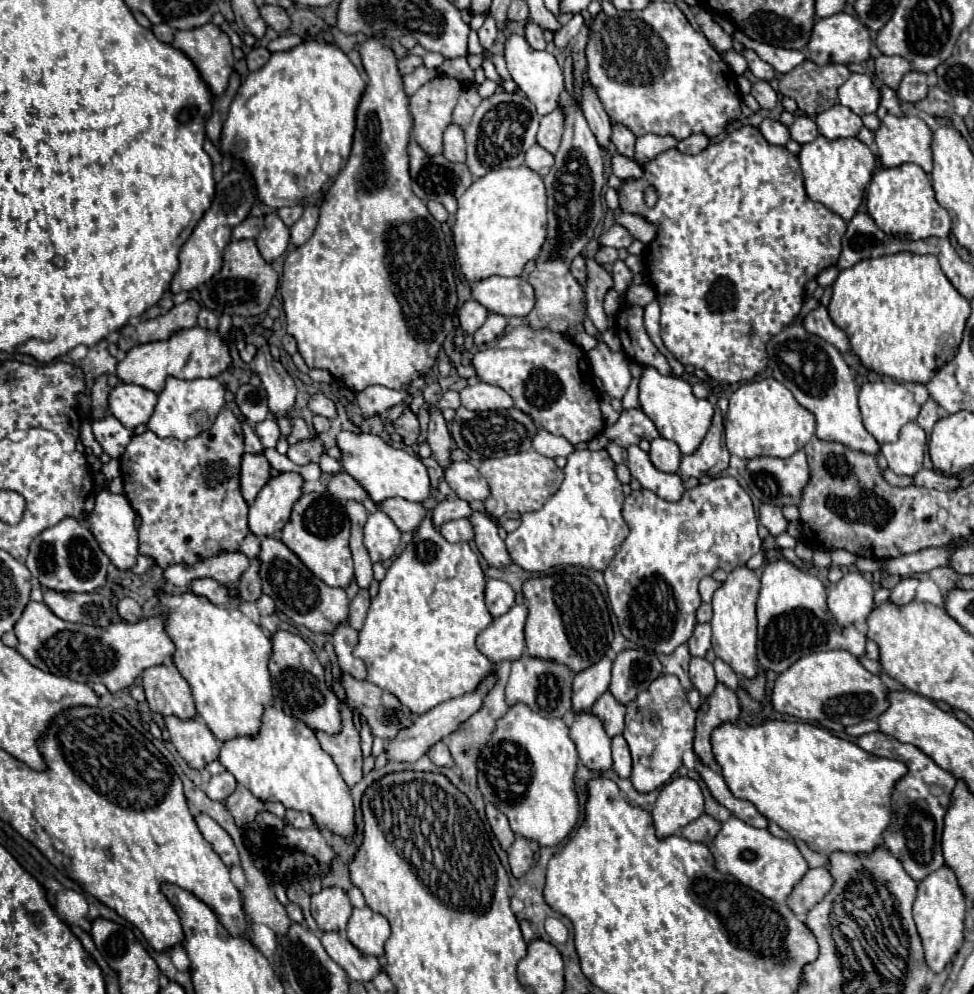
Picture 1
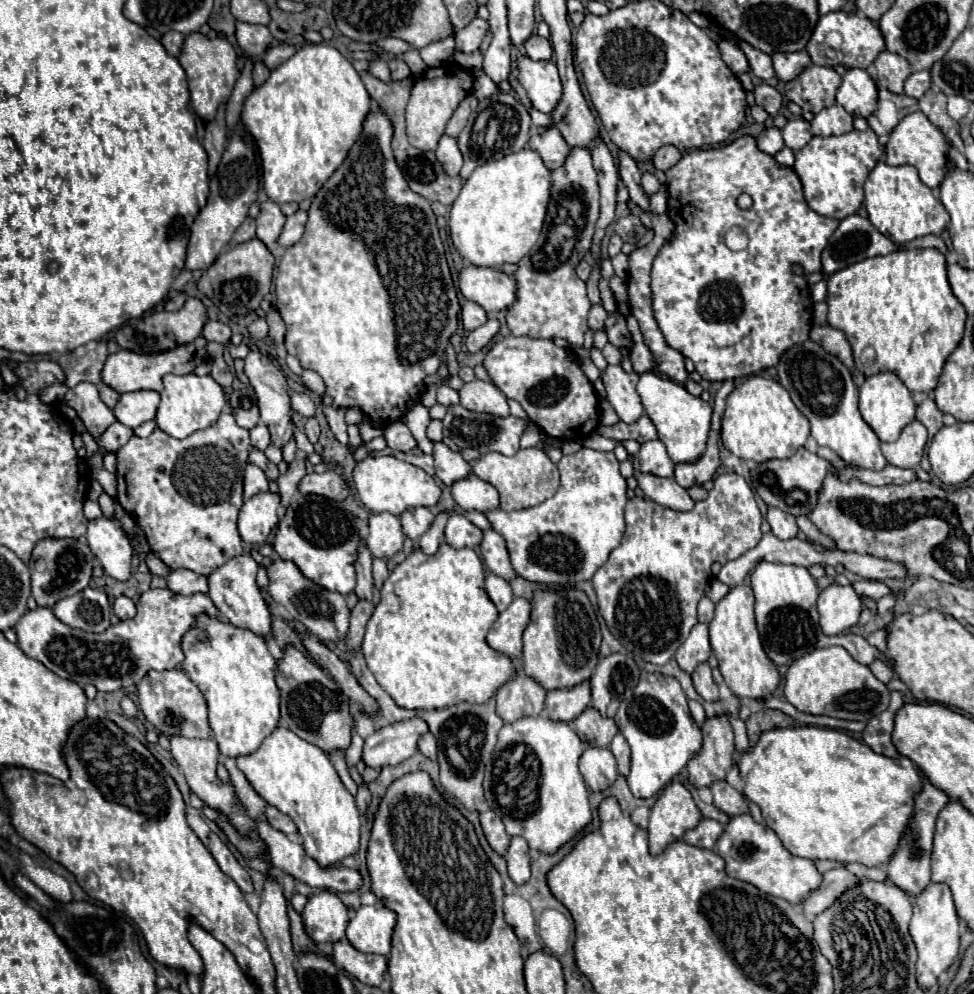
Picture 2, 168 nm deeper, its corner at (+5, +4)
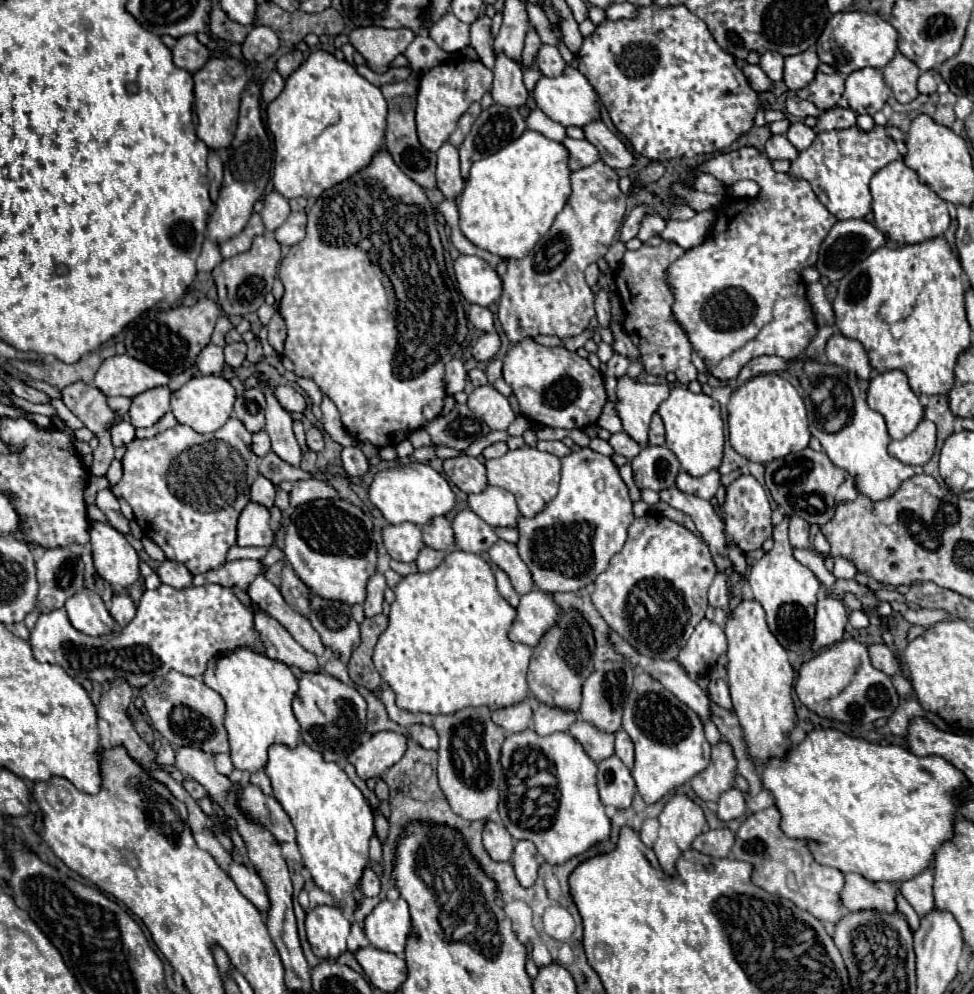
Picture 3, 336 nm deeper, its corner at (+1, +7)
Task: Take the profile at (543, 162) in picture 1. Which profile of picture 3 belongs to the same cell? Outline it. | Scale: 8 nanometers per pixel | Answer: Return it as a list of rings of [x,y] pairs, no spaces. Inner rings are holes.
[[[566,137],[562,143],[570,151],[570,169],[572,171],[590,167],[600,161],[600,151],[590,141],[576,141],[576,139]]]

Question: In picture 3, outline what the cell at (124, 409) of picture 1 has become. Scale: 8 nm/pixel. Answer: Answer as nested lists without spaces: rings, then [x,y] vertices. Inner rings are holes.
[[[156,387],[148,389],[132,399],[130,421],[134,427],[152,427],[170,409],[170,389]]]

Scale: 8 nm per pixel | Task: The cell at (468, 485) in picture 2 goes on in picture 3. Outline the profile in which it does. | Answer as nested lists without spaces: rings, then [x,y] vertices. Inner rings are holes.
[[[492,485],[484,493],[468,495],[468,503],[470,509],[490,527],[516,527],[520,519],[520,511],[512,493]]]

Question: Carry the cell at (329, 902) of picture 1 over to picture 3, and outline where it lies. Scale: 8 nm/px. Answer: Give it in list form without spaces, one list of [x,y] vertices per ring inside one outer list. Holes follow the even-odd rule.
[[[320,905],[306,915],[306,933],[318,959],[338,959],[346,953],[350,923],[334,905]]]

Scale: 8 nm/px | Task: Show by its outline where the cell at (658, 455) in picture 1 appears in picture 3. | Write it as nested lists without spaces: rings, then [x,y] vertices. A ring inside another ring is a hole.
[[[660,445],[644,447],[630,465],[634,469],[634,481],[640,491],[664,491],[674,485],[676,475],[680,473],[680,463],[676,455],[668,447]]]

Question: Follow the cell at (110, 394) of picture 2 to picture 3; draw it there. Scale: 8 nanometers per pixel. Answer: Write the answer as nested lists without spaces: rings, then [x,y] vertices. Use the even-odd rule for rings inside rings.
[[[108,397],[108,407],[118,415],[118,417],[124,417],[130,409],[130,399],[128,397]]]

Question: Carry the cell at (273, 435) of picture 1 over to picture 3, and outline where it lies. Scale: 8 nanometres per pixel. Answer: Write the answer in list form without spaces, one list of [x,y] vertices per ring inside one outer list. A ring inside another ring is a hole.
[[[260,431],[260,433],[252,435],[252,451],[258,457],[264,457],[270,451],[270,441],[268,441],[268,433],[266,431]]]

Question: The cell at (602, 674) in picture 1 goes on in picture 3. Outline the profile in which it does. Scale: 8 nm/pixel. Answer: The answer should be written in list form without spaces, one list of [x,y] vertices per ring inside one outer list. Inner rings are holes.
[[[538,705],[532,715],[532,729],[538,735],[552,735],[556,731],[568,731],[576,721],[576,713],[564,713],[562,709],[552,709],[548,705]]]

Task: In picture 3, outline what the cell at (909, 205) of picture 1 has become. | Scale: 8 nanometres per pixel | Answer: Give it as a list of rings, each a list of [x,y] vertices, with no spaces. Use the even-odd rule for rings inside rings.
[[[902,159],[888,163],[884,169],[880,169],[872,181],[870,181],[870,193],[872,193],[872,213],[874,213],[874,225],[880,233],[890,237],[894,243],[900,245],[914,245],[922,243],[934,237],[944,235],[944,231],[950,225],[950,215],[946,209],[946,203],[926,185],[918,181],[916,171],[906,167]]]

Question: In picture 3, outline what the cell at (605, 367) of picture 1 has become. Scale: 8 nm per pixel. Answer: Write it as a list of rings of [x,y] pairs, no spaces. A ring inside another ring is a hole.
[[[626,375],[618,379],[618,417],[624,431],[642,447],[648,445],[650,419],[656,413],[658,405],[668,397],[668,385],[646,385],[628,379]]]

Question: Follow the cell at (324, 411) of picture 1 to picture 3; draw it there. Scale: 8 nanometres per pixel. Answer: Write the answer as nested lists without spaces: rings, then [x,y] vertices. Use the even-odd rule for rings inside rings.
[[[278,385],[278,387],[274,389],[274,395],[276,395],[278,403],[280,403],[288,413],[292,413],[292,411],[300,411],[300,413],[302,413],[302,411],[306,409],[306,401],[304,401],[302,393],[296,391],[292,385]]]

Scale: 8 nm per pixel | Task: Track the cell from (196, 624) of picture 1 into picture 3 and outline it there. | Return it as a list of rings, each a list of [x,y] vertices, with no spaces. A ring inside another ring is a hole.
[[[236,649],[236,653],[224,653],[224,657],[218,657],[214,661],[214,669],[204,673],[204,683],[218,691],[222,699],[226,701],[226,731],[230,737],[230,755],[234,761],[234,767],[240,771],[256,773],[262,771],[268,761],[268,747],[278,743],[286,747],[296,747],[300,739],[300,725],[292,713],[292,699],[298,691],[298,679],[292,669],[286,665],[280,665],[280,661],[272,661],[266,655],[260,657],[260,653],[252,653],[252,649]]]

